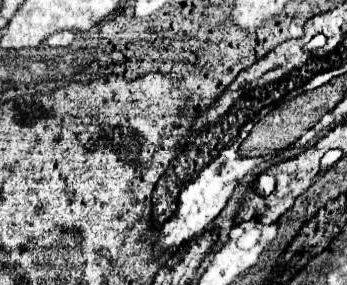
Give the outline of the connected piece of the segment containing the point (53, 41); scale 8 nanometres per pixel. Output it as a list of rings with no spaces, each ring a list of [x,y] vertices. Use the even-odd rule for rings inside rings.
[[[70,30],[57,32],[57,34],[47,38],[49,46],[69,46],[71,42],[77,42],[77,40],[74,38],[74,33]]]

